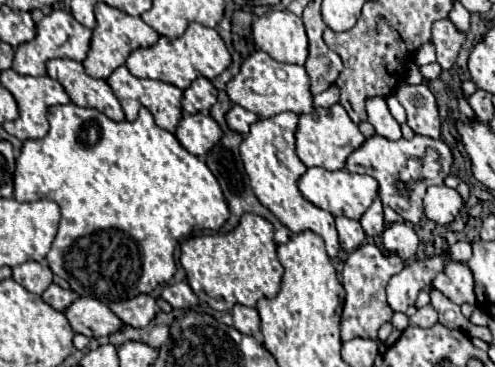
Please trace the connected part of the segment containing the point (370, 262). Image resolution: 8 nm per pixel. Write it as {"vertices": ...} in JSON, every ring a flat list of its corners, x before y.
{"vertices":[[363,244,349,254,341,272,341,284,345,288,345,302,343,302,343,312,341,312,341,340,343,342,353,340,353,338,377,338,379,326,383,322,389,322,393,316,393,310,387,304,385,286,393,274,403,270,403,266,405,262,401,258,383,254,375,244]]}

